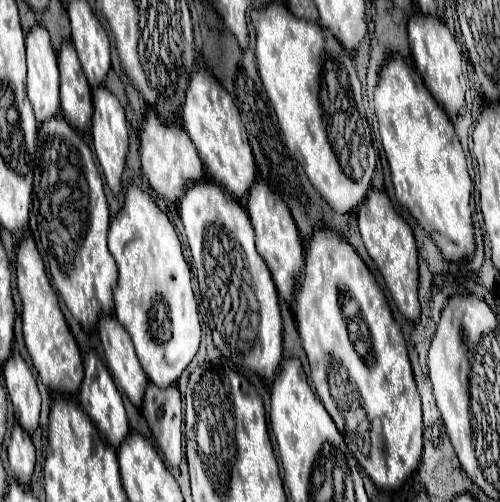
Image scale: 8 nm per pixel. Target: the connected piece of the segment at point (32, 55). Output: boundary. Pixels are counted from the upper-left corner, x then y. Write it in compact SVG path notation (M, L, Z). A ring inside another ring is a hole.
M35 24L27 38L27 92L37 122L59 114L59 70L49 32Z

